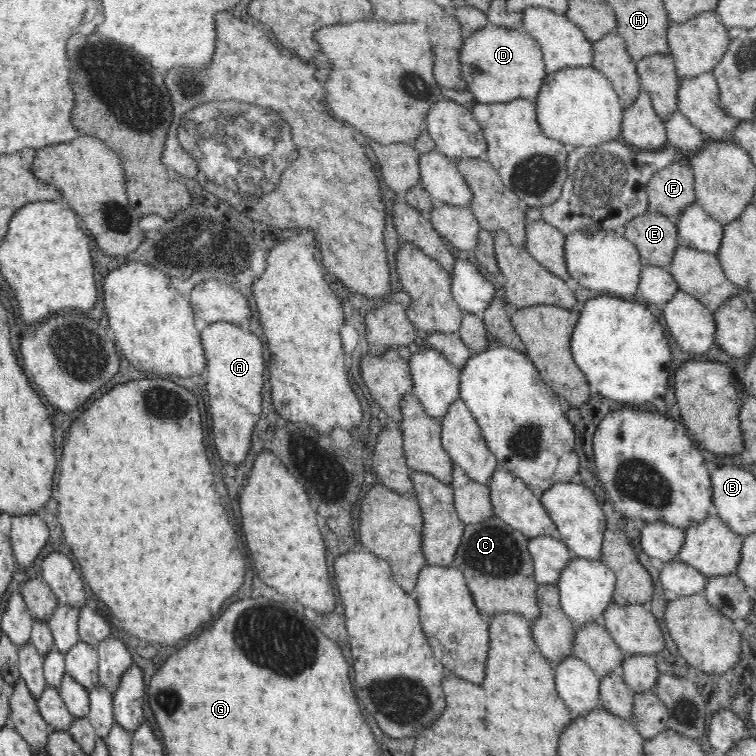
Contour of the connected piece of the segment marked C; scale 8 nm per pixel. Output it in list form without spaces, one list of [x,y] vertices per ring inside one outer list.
[[[497,515],[476,524],[465,524],[453,566],[463,572],[472,600],[483,615],[490,617],[500,612],[512,612],[529,621],[540,616],[540,607],[536,602],[538,585],[534,580],[528,540]]]

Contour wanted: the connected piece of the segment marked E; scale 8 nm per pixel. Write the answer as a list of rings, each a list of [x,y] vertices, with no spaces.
[[[648,210],[644,215],[628,220],[628,224],[625,224],[625,236],[634,244],[644,264],[667,269],[670,262],[672,262],[676,246],[680,245],[677,239],[676,220],[671,220],[666,214],[652,210]]]

